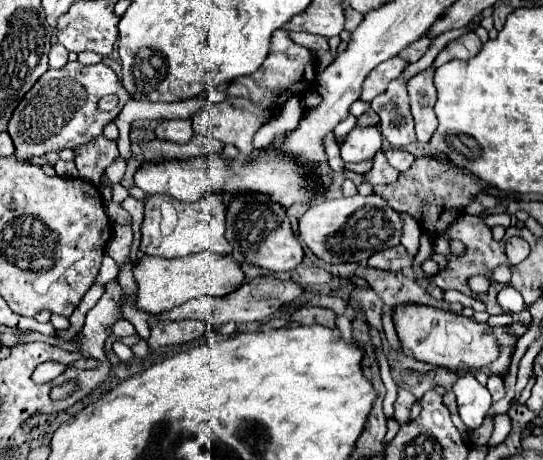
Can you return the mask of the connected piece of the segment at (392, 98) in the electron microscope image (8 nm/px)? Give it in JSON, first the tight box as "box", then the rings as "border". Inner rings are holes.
{"box":[370,16,479,146],"border":[[[479,16],[472,20],[470,24],[462,28],[462,30],[450,30],[450,32],[444,32],[444,34],[436,36],[436,38],[432,40],[430,50],[428,50],[428,52],[426,52],[418,62],[410,64],[410,66],[408,66],[408,68],[406,68],[406,70],[396,78],[396,80],[392,80],[392,82],[388,84],[388,88],[386,88],[384,94],[376,96],[376,98],[370,102],[370,108],[380,116],[380,132],[382,132],[382,136],[384,136],[392,146],[406,146],[406,144],[410,144],[410,142],[416,140],[416,136],[414,136],[414,118],[412,118],[412,114],[410,114],[410,98],[408,98],[408,90],[406,90],[408,80],[410,80],[412,76],[416,76],[418,72],[426,70],[426,68],[432,64],[434,56],[438,56],[438,52],[440,52],[440,50],[442,50],[450,40],[454,40],[454,38],[458,38],[458,36],[462,36],[462,34],[471,31],[478,18]]]}

